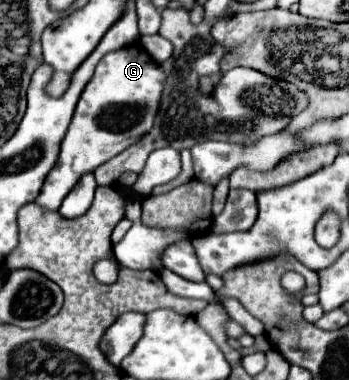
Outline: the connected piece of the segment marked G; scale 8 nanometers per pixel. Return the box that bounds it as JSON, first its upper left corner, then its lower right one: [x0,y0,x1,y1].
[35,42,165,210]

